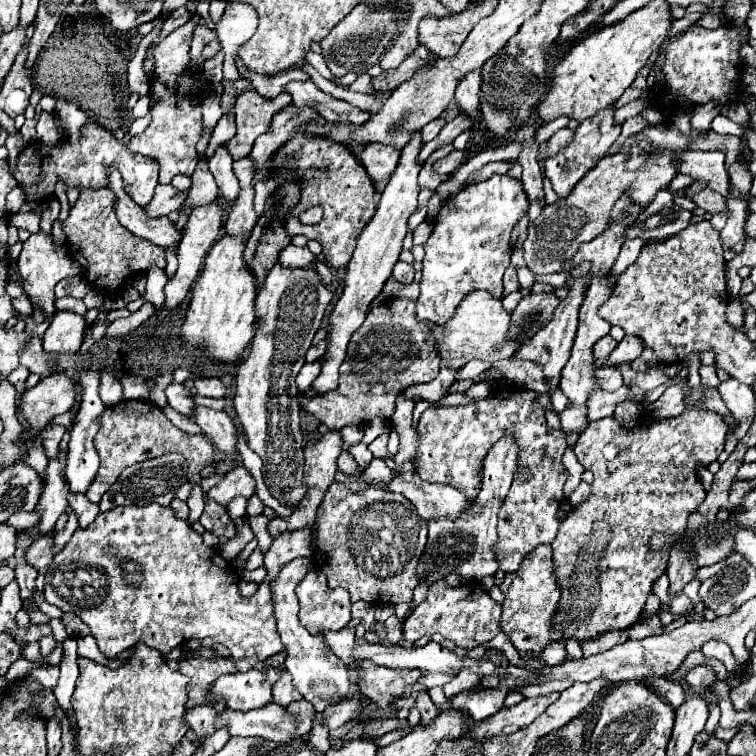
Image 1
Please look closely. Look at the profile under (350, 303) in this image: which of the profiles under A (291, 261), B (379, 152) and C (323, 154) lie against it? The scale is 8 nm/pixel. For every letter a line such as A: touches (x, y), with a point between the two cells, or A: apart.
A: apart
B: touches (394, 170)
C: touches (357, 236)

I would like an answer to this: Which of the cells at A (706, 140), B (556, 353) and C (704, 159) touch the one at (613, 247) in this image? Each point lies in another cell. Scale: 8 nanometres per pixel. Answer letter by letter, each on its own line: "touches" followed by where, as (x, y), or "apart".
A: touches (606, 228)
B: touches (579, 266)
C: apart

